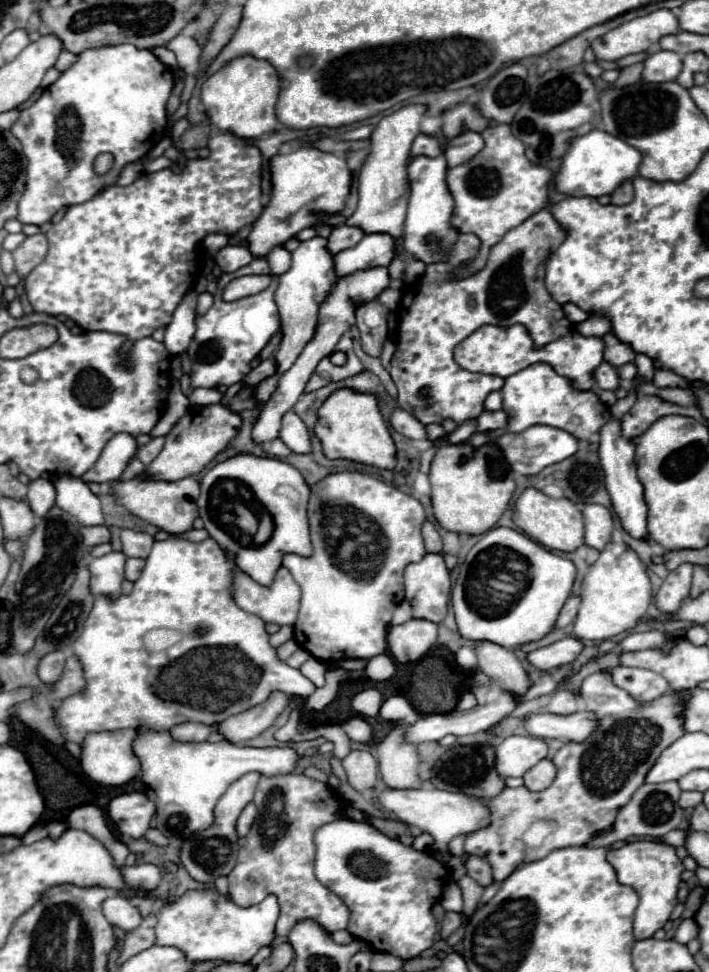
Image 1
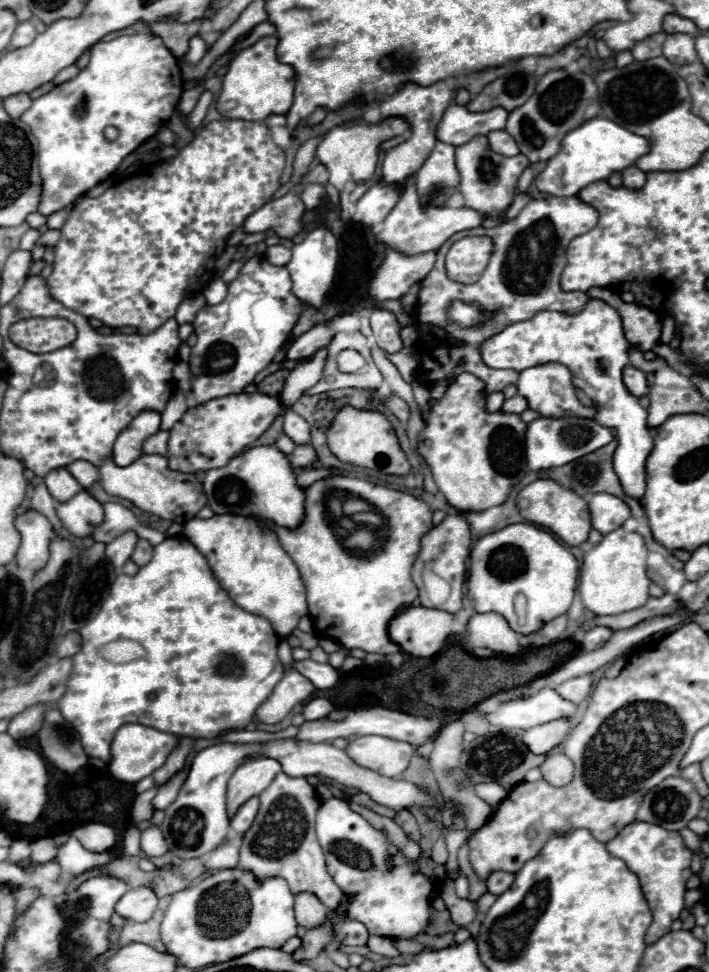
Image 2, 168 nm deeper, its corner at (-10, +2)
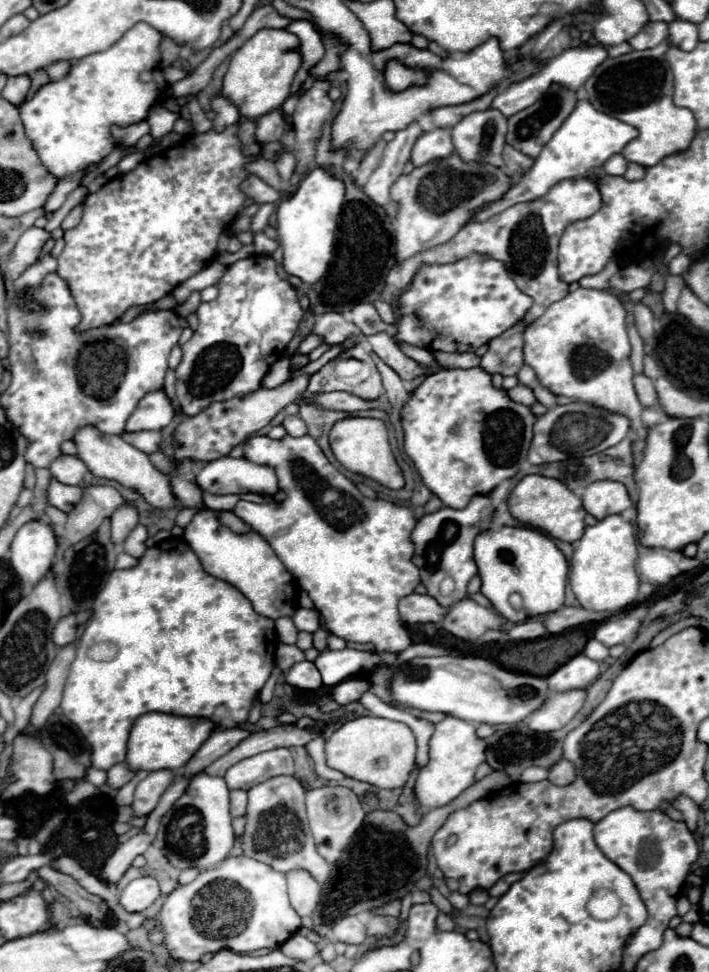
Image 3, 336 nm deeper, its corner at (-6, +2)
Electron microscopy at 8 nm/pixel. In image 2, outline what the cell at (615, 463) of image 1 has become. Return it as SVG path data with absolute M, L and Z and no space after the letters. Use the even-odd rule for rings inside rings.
M591 300L585 310L575 316L539 312L521 324L505 326L497 336L485 340L485 344L481 344L481 358L491 368L511 368L517 372L545 362L565 364L573 374L573 384L597 404L597 422L613 428L617 440L613 468L621 480L623 492L629 498L643 500L645 460L653 448L653 438L647 428L647 410L627 392L621 380L621 370L629 362L629 342L623 336L621 316L613 306L601 300Z

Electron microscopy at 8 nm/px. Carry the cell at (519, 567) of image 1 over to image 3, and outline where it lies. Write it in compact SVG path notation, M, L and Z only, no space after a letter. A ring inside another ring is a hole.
M535 528L485 530L475 538L475 562L481 576L481 594L487 596L499 614L511 622L525 622L531 616L543 616L563 606L569 564L551 538ZM519 594L523 608L513 608L509 598Z

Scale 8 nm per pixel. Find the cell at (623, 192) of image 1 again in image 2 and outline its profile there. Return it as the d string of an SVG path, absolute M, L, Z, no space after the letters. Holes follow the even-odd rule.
M629 166L621 172L623 176L623 186L625 188L633 188L633 190L641 190L645 184L645 174L637 168L637 166Z

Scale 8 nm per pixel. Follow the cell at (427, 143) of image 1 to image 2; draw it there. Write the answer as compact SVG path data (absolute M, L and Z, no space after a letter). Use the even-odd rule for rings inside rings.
M451 104L437 126L437 140L445 140L445 144L453 146L467 144L473 136L485 136L493 130L505 128L507 116L509 112L503 108L493 108L489 112L469 112L465 106Z

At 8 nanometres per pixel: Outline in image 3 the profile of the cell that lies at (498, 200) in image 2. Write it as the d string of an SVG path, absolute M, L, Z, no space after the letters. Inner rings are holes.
M495 108L485 112L471 112L457 126L451 128L455 152L463 160L489 162L503 168L503 146L507 132L507 116L501 116Z

